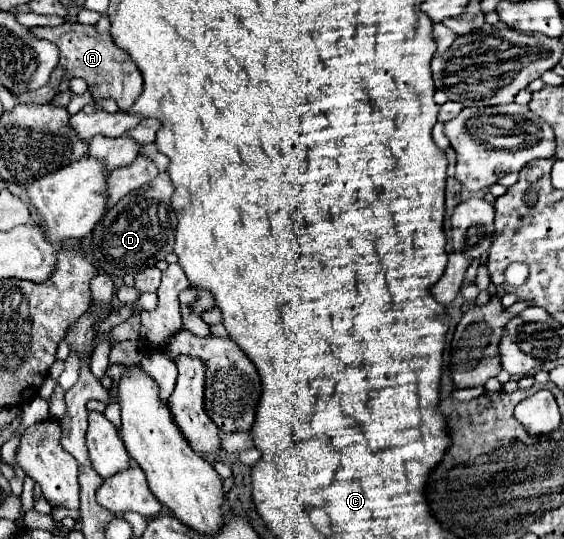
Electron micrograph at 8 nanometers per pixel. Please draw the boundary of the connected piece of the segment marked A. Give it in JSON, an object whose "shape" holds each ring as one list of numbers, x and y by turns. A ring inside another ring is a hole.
{"shape":[[63,23,59,27,33,27,31,33,37,39,51,41,59,47,61,59,57,67,51,73,51,79,45,87,39,87,37,91,23,91,17,93,17,103,49,103,49,99,55,97,57,85,65,77,81,77,87,81,89,91,93,97,111,97,117,101,121,111,129,111,129,107,135,103,135,99,143,91,143,77,135,61,129,57,127,51,113,45,109,35,97,35,93,25,81,25,81,23]]}

